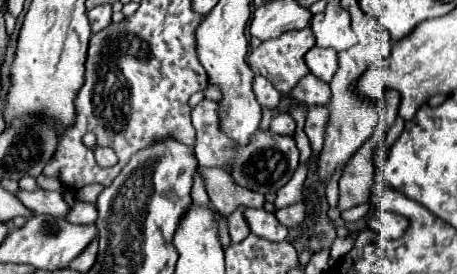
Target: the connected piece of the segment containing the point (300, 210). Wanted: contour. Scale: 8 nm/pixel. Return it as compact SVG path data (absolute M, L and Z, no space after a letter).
M302 202L298 204L292 204L288 208L282 208L282 210L276 210L276 218L286 226L286 228L296 228L302 224L302 220L306 218L306 208Z

